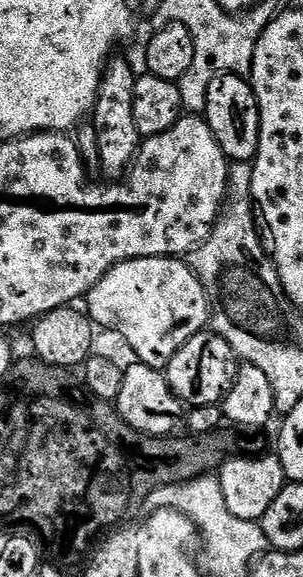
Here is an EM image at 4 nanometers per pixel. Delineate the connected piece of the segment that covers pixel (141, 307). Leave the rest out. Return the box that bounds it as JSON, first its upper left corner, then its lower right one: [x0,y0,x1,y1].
[84,256,212,369]

